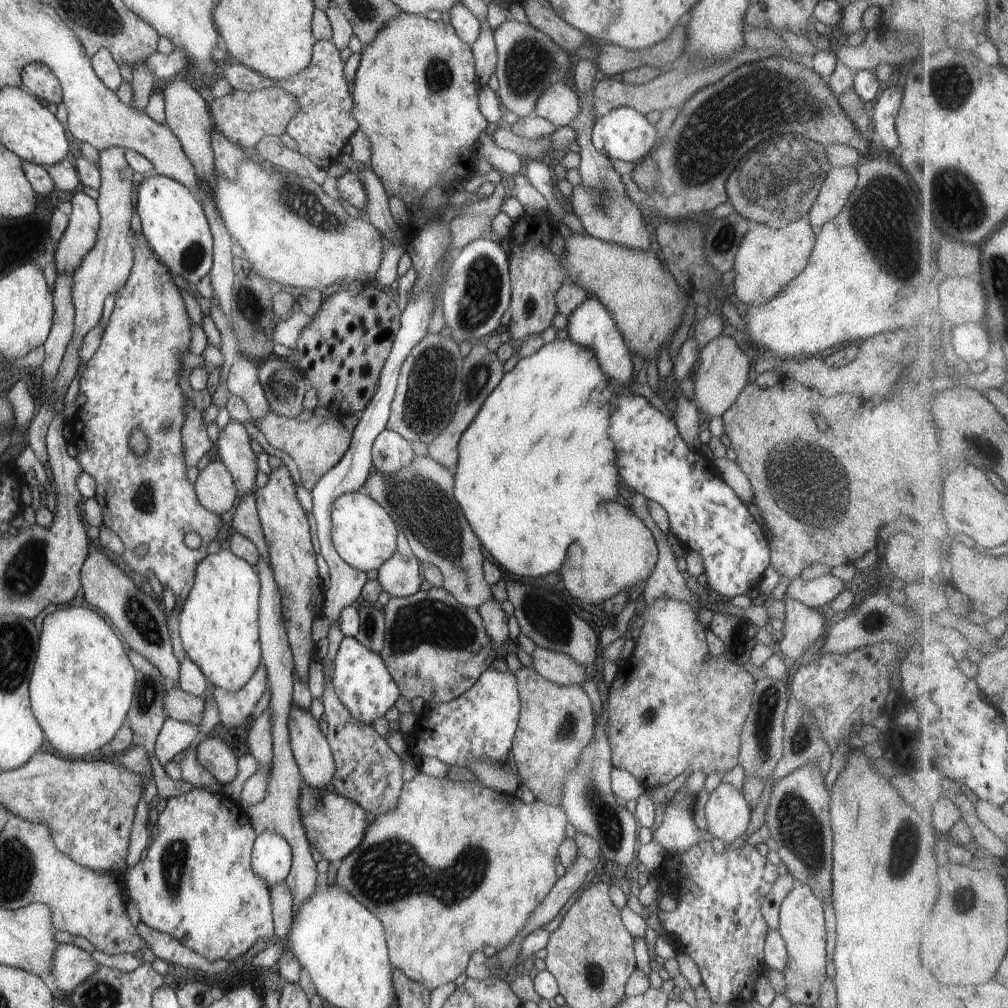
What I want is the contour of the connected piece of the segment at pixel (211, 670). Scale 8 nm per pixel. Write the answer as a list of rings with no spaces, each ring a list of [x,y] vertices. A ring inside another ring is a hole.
[[[219,549],[214,554],[208,554],[203,557],[203,560],[199,561],[199,564],[195,567],[194,579],[183,604],[180,606],[179,613],[179,626],[178,632],[181,639],[182,648],[187,654],[187,658],[199,668],[203,673],[207,684],[212,684],[213,687],[219,687],[229,692],[238,691],[254,674],[255,669],[261,664],[260,660],[260,642],[258,639],[258,592],[259,581],[257,570],[254,566],[251,566],[248,562],[245,562],[242,558],[237,558],[234,554],[231,554],[230,550]]]

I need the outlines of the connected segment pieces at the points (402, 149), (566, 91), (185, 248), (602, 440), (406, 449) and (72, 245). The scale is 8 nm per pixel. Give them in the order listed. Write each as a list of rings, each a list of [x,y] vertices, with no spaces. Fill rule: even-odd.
[[[400,10],[378,30],[375,38],[363,47],[353,80],[351,114],[357,121],[358,129],[367,136],[371,145],[371,156],[367,165],[379,177],[388,198],[390,196],[401,197],[405,208],[407,208],[407,213],[409,214],[408,223],[410,224],[411,231],[418,231],[419,228],[426,225],[433,217],[431,214],[433,211],[423,209],[420,206],[422,194],[433,185],[441,185],[447,190],[448,187],[459,183],[460,180],[467,180],[475,174],[474,168],[477,160],[472,154],[472,146],[477,140],[477,137],[483,130],[486,130],[489,124],[485,118],[483,118],[478,107],[478,90],[481,84],[479,84],[476,75],[474,58],[470,51],[470,45],[463,42],[455,34],[454,28],[449,23],[445,24],[442,20],[437,20],[437,22],[435,22],[425,18],[424,14],[416,15],[413,13],[404,13]]]
[[[563,81],[549,85],[535,101],[532,114],[553,123],[556,127],[567,126],[579,114],[580,104],[575,92]]]
[[[154,173],[147,174],[136,188],[136,212],[141,233],[150,250],[172,273],[194,285],[210,271],[212,265],[212,236],[201,203],[196,194],[176,180]]]
[[[557,339],[543,345],[530,356],[520,358],[507,372],[503,373],[499,384],[487,395],[481,408],[461,433],[457,443],[458,459],[456,471],[454,472],[453,496],[460,510],[463,511],[471,530],[479,539],[483,552],[493,560],[501,570],[507,570],[517,576],[545,576],[549,572],[555,572],[557,568],[563,568],[567,560],[571,560],[571,554],[567,554],[567,546],[571,542],[587,542],[593,540],[597,532],[597,506],[603,500],[611,501],[617,498],[615,488],[616,454],[610,436],[606,433],[610,411],[614,404],[615,396],[609,389],[608,376],[601,370],[591,349],[576,345],[571,339]]]
[[[383,429],[377,434],[370,453],[374,470],[388,475],[406,467],[415,456],[411,442],[389,429]]]
[[[83,191],[73,194],[70,199],[71,212],[68,223],[55,243],[54,265],[57,273],[72,273],[81,259],[93,248],[100,214],[96,201]]]

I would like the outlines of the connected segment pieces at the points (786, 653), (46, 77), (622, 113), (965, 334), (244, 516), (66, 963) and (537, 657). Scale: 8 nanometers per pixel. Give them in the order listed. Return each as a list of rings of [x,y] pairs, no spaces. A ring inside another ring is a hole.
[[[785,592],[785,598],[784,600],[784,620],[783,620],[783,632],[782,637],[779,641],[778,648],[779,648],[779,654],[787,661],[787,662],[797,662],[803,654],[803,651],[810,645],[817,640],[820,636],[825,634],[825,629],[823,622],[828,619],[828,615],[825,614],[822,610],[816,610],[812,609],[811,607],[806,607],[804,604],[801,604],[801,602],[789,599],[786,596]]]
[[[35,61],[26,64],[21,70],[21,86],[34,97],[43,98],[49,103],[62,102],[62,88],[48,66]]]
[[[617,107],[594,120],[590,132],[591,144],[609,159],[632,163],[642,160],[657,144],[655,128],[645,116],[629,107]]]
[[[977,324],[957,326],[953,334],[954,358],[964,361],[966,364],[973,364],[987,358],[989,352],[989,336],[987,332]]]
[[[252,492],[240,498],[240,502],[233,512],[231,524],[235,532],[248,538],[255,545],[260,557],[268,562],[268,548],[264,541]]]
[[[59,943],[54,950],[50,975],[57,982],[59,989],[71,994],[100,965],[83,949],[66,943]]]
[[[536,647],[530,656],[533,670],[556,685],[580,685],[585,678],[584,666],[565,653]]]

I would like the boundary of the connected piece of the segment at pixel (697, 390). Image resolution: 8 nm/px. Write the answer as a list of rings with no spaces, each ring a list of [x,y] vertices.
[[[725,332],[717,335],[701,347],[691,376],[695,406],[709,416],[722,415],[735,402],[737,395],[745,386],[747,372],[749,372],[749,360],[741,353],[735,340]]]

